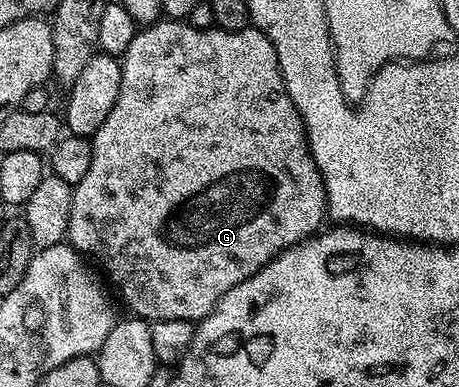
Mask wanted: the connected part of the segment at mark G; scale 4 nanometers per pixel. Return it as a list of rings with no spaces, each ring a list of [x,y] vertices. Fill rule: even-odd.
[[[158,19],[138,28],[135,39],[131,39],[131,47],[127,47],[120,63],[119,99],[115,99],[111,115],[103,119],[103,127],[92,135],[93,154],[87,175],[83,175],[83,179],[73,186],[67,241],[78,253],[88,255],[102,270],[105,268],[109,272],[108,280],[117,284],[130,314],[150,323],[163,319],[187,319],[196,323],[217,306],[219,299],[223,299],[231,287],[239,287],[243,279],[255,275],[255,271],[274,261],[283,250],[307,240],[322,228],[321,220],[324,222],[327,217],[325,184],[311,155],[303,119],[295,103],[291,103],[291,95],[287,95],[275,47],[261,29],[196,29],[185,21]]]

